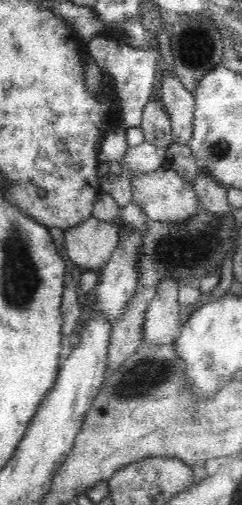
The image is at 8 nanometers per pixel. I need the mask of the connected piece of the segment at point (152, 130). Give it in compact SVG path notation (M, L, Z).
M157 95L145 103L140 126L147 142L159 147L167 147L171 143L170 118Z

